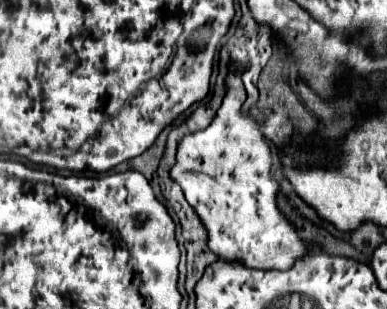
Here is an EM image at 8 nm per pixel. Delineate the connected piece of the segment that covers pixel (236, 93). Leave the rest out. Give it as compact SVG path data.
M230 64L230 74L226 78L228 92L214 122L206 130L180 140L172 178L180 184L186 200L202 218L212 252L226 260L242 260L250 268L286 270L294 260L316 248L306 248L294 226L276 206L278 184L270 176L270 142L260 136L254 120L242 112L246 94L240 76L234 72L242 72L244 68L242 64Z

